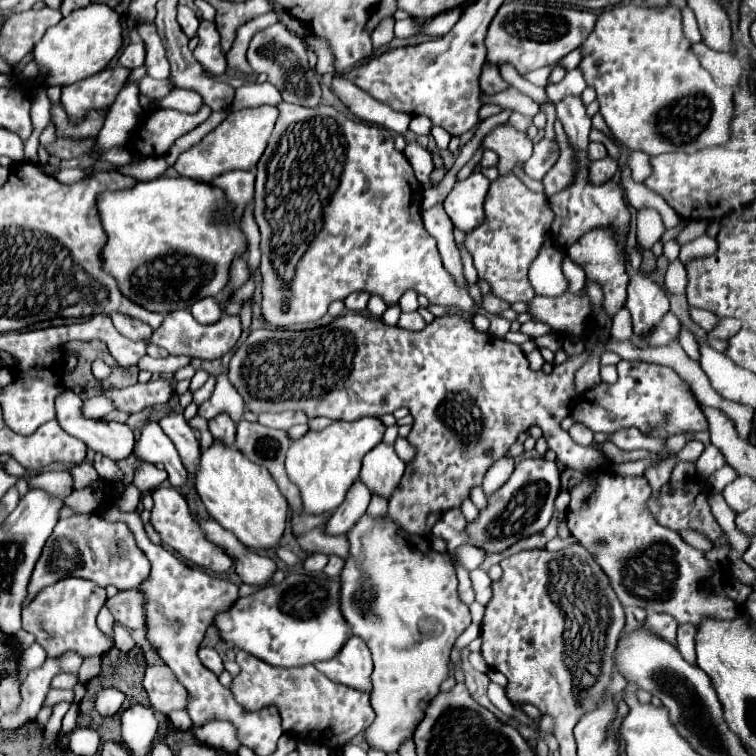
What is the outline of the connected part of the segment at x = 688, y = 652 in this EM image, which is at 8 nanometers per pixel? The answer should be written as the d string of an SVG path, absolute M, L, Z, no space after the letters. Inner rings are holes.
M681 624L677 630L677 646L683 658L690 664L696 664L694 637L696 628L691 624Z

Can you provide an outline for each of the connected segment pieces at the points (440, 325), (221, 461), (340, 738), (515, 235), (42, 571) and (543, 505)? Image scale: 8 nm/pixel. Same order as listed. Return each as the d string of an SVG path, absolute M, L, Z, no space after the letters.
M347 312L331 324L313 330L253 330L229 362L229 380L255 414L303 410L309 418L327 416L331 420L353 422L363 416L385 416L397 408L407 408L415 420L407 440L417 448L417 456L407 464L401 484L389 500L389 518L409 534L429 536L441 514L457 508L469 496L469 490L481 484L487 468L505 456L507 448L517 440L517 434L527 432L531 424L543 430L549 448L565 466L585 474L609 466L609 460L595 448L573 442L569 432L559 426L575 404L573 374L585 358L587 354L583 352L555 366L551 374L545 374L529 368L517 344L487 332L477 332L457 316L441 316L423 330L409 332L399 326L387 326L375 316Z
M215 440L215 444L201 454L195 486L209 516L225 530L233 532L245 546L255 550L279 546L287 526L289 504L269 476L269 470L253 464L235 448L227 448Z
M235 650L235 662L241 666L239 676L235 676L231 682L231 692L235 700L249 712L267 708L259 704L275 706L281 716L283 732L295 734L295 738L299 740L313 740L329 748L339 748L357 732L373 724L369 694L329 680L325 674L317 672L315 666L275 668L241 650Z
M507 174L489 186L483 210L485 220L481 226L467 232L463 240L463 246L473 256L479 278L485 280L493 294L505 302L513 304L521 300L533 300L535 292L527 282L527 268L549 236L553 212L549 210L547 196L529 190L515 174Z
M77 514L71 518L59 520L33 570L29 596L23 602L23 606L29 604L41 588L67 576L85 578L85 580L95 582L97 586L113 584L117 590L131 590L131 588L141 586L149 578L151 564L147 556L137 548L133 534L127 527L120 521L103 520L97 514Z
M521 458L507 480L497 492L487 496L487 508L479 510L473 524L467 524L465 532L469 544L485 550L487 554L499 554L513 546L515 542L541 532L555 514L555 498L559 494L559 468L557 462L545 458Z

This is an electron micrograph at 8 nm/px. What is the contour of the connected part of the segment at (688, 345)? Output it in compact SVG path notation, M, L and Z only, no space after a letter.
M683 326L681 328L681 346L683 346L683 350L687 352L687 356L691 358L691 360L699 360L699 356L701 356L701 352L699 352L699 344L695 342L695 338L693 338L693 334Z

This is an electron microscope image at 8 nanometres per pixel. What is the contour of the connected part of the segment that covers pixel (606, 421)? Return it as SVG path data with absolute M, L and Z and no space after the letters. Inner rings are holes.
M619 362L619 380L615 384L601 382L591 392L585 392L573 408L577 422L585 424L593 432L615 432L619 428L635 426L641 432L657 428L655 436L671 436L679 432L703 432L707 430L705 414L691 396L687 384L667 366L647 362Z

